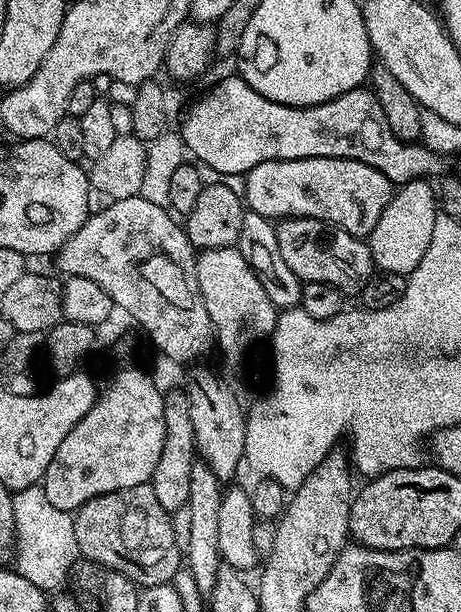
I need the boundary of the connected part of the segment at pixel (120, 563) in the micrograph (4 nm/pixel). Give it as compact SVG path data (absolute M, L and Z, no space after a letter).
M152 483L127 486L127 490L115 490L99 494L78 508L74 517L75 541L78 542L80 555L88 563L99 564L123 574L132 584L150 588L160 584L173 584L177 571L183 568L183 550L175 542L172 515L163 510L155 495Z

